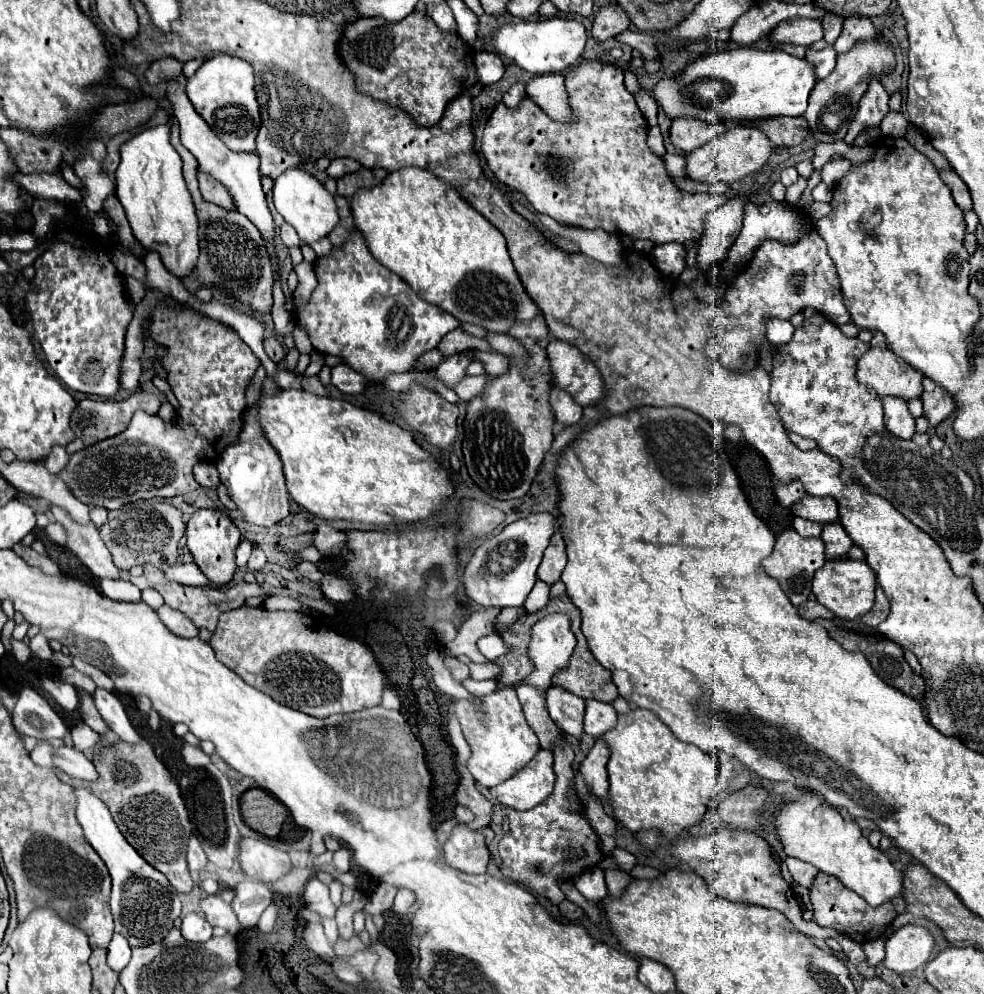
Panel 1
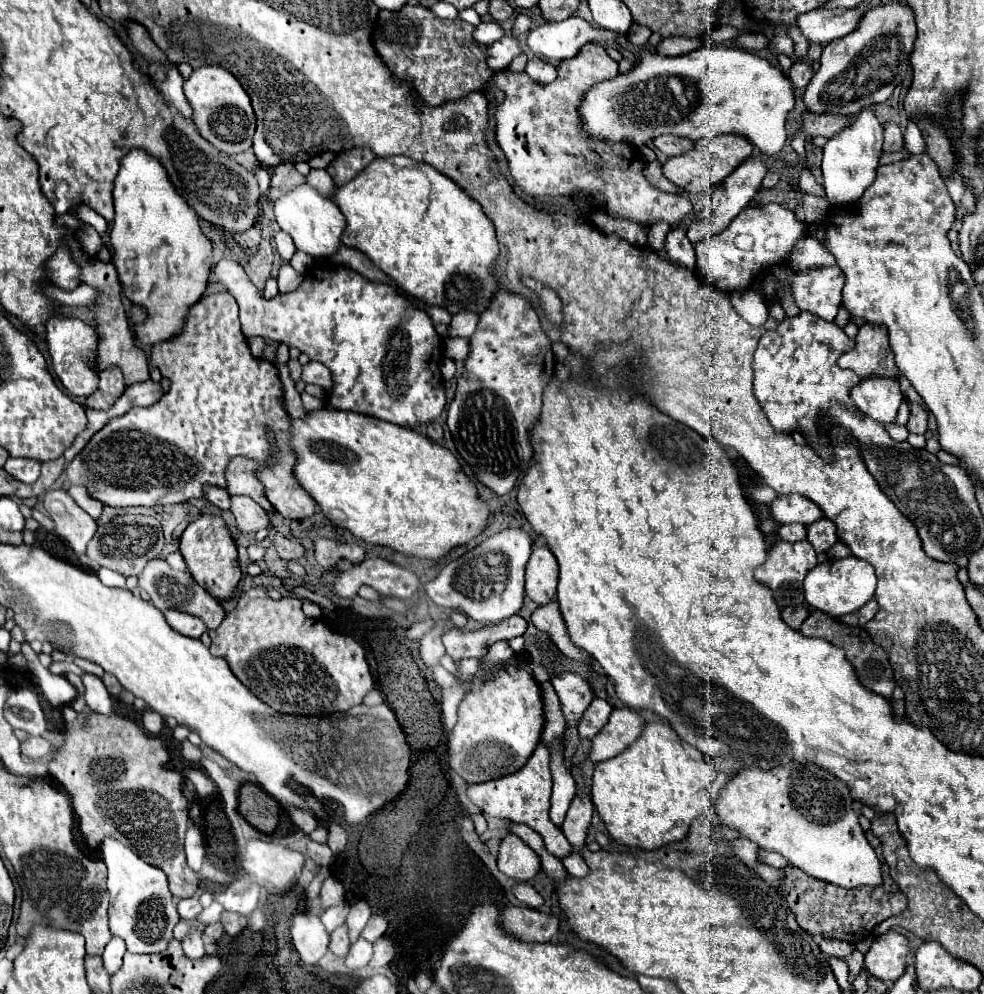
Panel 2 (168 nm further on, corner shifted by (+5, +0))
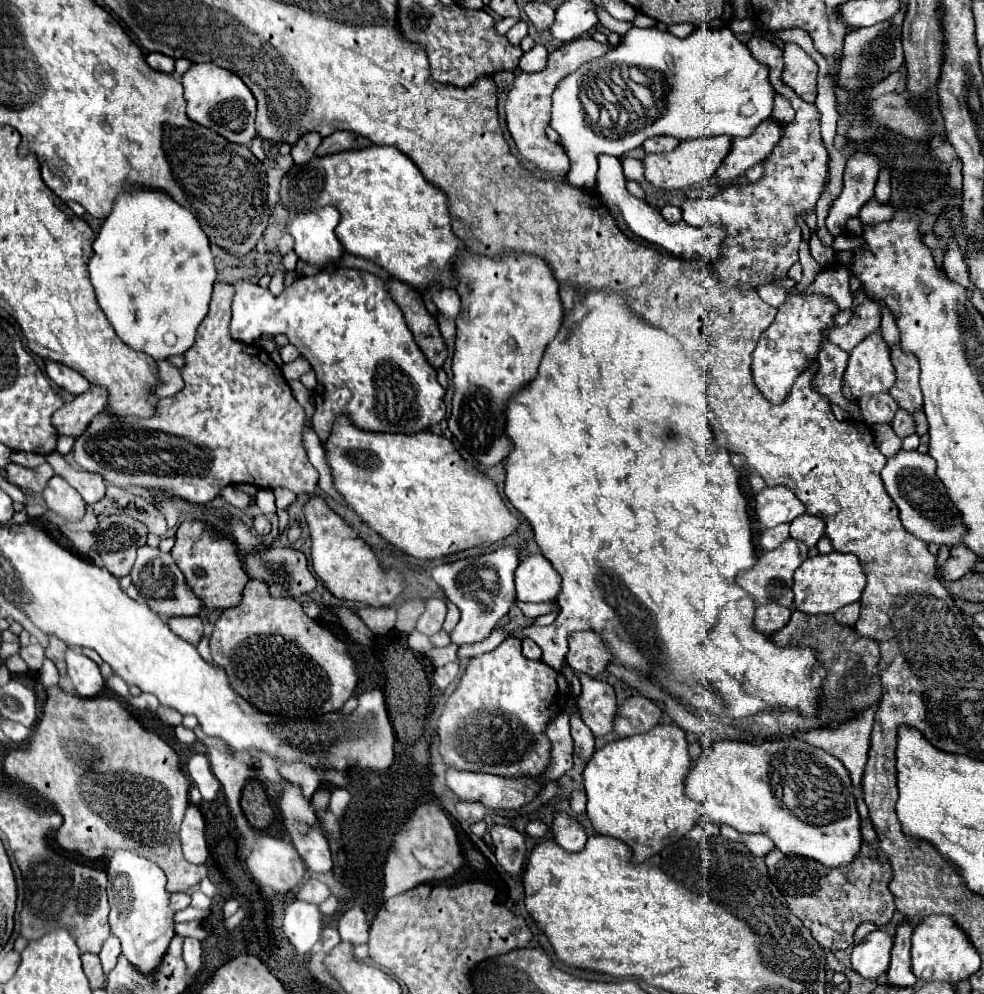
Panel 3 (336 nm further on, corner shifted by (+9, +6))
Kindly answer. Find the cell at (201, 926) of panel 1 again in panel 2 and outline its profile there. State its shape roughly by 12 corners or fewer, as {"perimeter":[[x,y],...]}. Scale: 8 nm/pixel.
{"perimeter":[[192,928],[182,940],[188,958],[202,958],[204,944],[200,928]]}

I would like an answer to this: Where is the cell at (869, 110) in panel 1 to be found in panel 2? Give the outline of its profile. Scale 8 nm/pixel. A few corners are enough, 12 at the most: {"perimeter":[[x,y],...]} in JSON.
{"perimeter":[[864,108],[824,146],[824,190],[854,204],[874,182],[882,126]]}

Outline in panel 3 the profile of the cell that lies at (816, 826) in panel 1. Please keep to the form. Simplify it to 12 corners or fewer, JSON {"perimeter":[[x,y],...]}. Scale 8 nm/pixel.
{"perimeter":[[794,738],[716,742],[686,794],[716,824],[844,868],[854,788]]}

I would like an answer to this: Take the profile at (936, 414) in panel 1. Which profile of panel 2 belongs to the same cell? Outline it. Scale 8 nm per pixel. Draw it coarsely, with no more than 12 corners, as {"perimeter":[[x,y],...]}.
{"perimeter":[[910,404],[906,428],[912,434],[924,434],[926,412]]}

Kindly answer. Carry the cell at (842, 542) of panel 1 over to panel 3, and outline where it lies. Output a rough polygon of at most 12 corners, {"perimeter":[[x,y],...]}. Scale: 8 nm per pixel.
{"perimeter":[[802,514],[792,520],[790,536],[808,548],[824,536],[818,516]]}

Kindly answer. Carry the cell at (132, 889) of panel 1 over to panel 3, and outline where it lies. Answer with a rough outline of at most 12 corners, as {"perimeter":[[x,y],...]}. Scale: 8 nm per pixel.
{"perimeter":[[108,858],[110,928],[150,974],[174,936],[158,864]]}

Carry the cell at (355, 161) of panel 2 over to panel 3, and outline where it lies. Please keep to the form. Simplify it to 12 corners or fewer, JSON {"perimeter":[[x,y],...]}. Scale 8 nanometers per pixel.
{"perimeter":[[334,132],[322,140],[316,156],[370,146],[370,140],[350,132]]}

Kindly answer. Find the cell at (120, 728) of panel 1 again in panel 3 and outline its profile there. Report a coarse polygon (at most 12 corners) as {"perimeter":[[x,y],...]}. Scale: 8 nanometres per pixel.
{"perimeter":[[78,648],[66,652],[70,680],[82,698],[104,690],[100,668]]}

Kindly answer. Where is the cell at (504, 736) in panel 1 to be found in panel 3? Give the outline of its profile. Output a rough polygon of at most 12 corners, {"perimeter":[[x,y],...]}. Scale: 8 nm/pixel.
{"perimeter":[[520,640],[474,656],[438,722],[456,770],[538,776],[568,680]]}

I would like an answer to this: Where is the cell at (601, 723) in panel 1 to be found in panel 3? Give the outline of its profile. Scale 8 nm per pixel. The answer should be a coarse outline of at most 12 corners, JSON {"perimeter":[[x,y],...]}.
{"perimeter":[[570,669],[582,682],[578,712],[594,736],[616,716],[614,688]]}

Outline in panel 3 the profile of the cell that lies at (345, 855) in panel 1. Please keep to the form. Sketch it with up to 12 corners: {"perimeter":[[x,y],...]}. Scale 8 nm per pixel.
{"perimeter":[[336,788],[330,796],[328,810],[340,818],[350,794]]}

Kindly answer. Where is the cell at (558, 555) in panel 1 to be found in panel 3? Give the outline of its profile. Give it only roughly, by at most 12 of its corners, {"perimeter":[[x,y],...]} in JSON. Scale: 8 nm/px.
{"perimeter":[[542,556],[516,570],[520,602],[550,602],[560,574]]}

